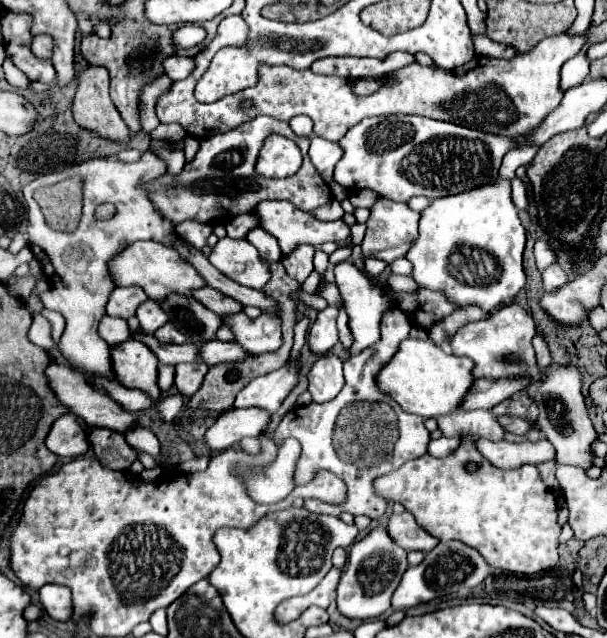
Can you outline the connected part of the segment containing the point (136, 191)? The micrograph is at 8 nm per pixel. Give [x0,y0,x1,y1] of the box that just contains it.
[22,151,176,377]

